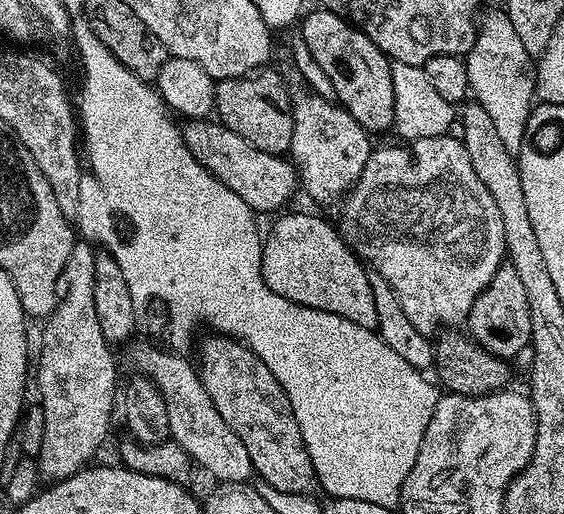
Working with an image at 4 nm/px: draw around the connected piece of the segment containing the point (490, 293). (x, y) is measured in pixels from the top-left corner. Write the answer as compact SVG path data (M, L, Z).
M503 263L496 275L492 275L488 287L470 308L469 325L469 336L497 357L514 359L522 348L530 345L532 319L528 315L528 294L524 292L520 275L516 275L516 271L508 263Z

